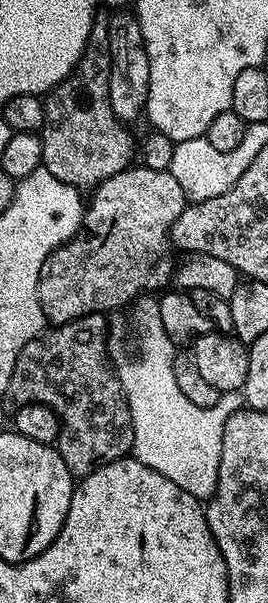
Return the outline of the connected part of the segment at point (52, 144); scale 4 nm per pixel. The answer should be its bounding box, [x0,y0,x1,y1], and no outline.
[40,22,135,191]

